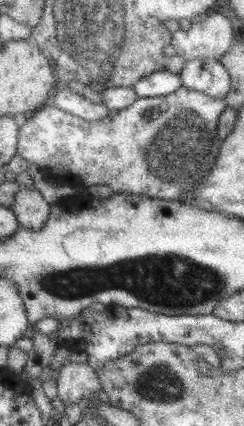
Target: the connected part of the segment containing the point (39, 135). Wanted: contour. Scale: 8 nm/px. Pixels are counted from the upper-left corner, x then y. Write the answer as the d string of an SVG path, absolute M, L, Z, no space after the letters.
M180 86L176 91L168 95L140 97L134 103L131 103L130 106L121 110L110 110L108 115L96 121L88 121L66 111L62 111L62 109L49 102L32 116L27 117L26 123L19 127L17 155L26 160L30 166L39 170L44 178L59 181L64 186L76 187L77 185L81 185L82 187L88 188L92 185L108 185L115 193L132 193L151 199L180 200L180 195L184 192L190 192L189 187L194 187L194 184L204 178L204 175L208 174L208 169L212 170L212 165L216 163L218 149L222 143L216 131L216 127L218 127L218 117L220 117L220 113L228 106L224 97L223 99L216 99L200 91L192 91L184 86Z

